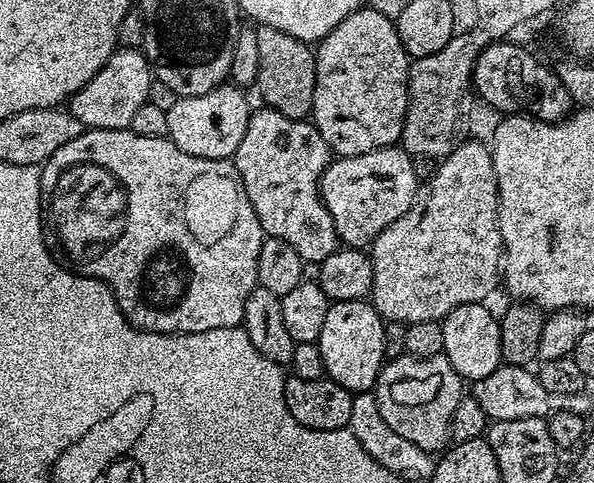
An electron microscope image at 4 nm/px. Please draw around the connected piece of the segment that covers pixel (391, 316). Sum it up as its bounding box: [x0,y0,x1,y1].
[369,141,503,323]

